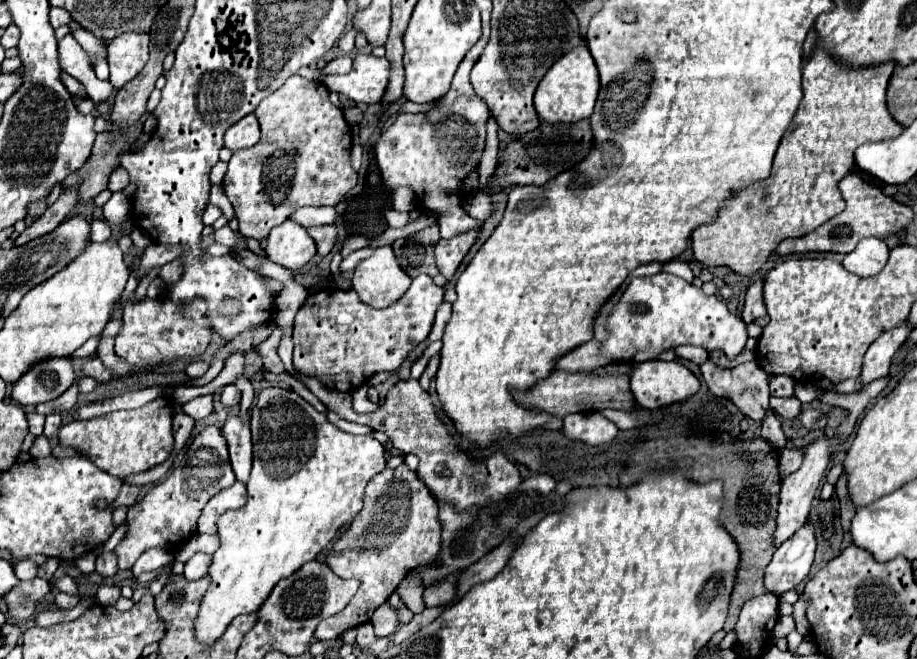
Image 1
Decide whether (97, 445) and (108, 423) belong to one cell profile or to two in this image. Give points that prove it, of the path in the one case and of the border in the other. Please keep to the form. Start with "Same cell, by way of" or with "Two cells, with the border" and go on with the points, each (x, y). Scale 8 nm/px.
Same cell, by way of (103, 445)

